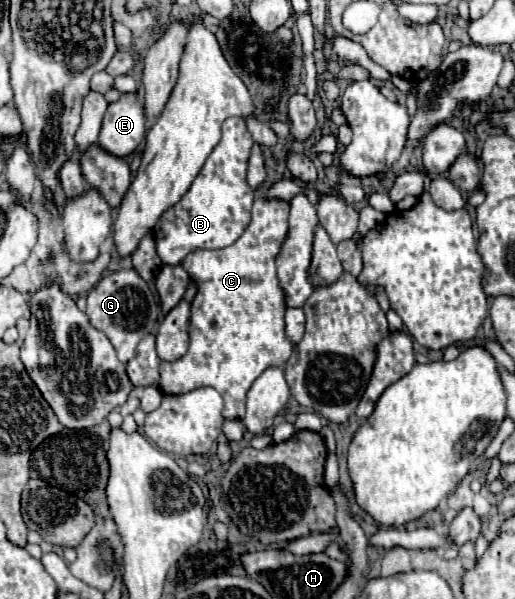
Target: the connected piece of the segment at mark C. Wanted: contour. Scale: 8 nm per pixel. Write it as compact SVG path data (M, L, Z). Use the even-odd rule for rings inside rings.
M258 198L252 208L252 222L244 234L231 246L216 250L198 249L190 252L182 266L198 286L198 294L192 300L190 318L190 346L184 356L174 362L160 362L160 390L164 394L184 394L196 388L216 388L224 398L224 418L244 418L244 396L252 382L272 366L284 366L294 350L294 344L286 336L284 312L286 294L276 274L276 256L288 236L290 204L282 200Z

